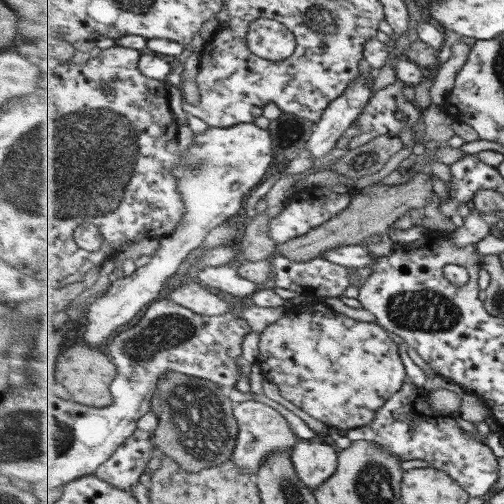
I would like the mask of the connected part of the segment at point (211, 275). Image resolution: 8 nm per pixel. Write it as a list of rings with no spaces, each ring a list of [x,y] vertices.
[[[236,260],[221,266],[208,266],[198,273],[200,281],[213,290],[220,289],[239,298],[253,299],[261,286],[251,280],[246,280],[235,272],[240,264],[241,262]]]

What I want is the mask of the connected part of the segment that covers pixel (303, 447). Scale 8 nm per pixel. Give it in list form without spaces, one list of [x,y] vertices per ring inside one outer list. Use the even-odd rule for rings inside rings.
[[[323,437],[319,440],[299,440],[291,454],[299,480],[312,492],[335,474],[338,468],[338,450]]]

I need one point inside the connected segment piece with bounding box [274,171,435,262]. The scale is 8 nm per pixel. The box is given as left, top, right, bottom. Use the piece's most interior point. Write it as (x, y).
(374, 209)

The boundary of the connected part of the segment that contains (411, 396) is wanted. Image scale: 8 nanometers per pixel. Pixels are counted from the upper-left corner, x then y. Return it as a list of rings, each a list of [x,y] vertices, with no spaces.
[[[406,381],[404,387],[388,400],[388,403],[377,411],[376,419],[367,426],[352,428],[345,433],[351,441],[367,440],[379,445],[385,452],[399,456],[399,462],[408,460],[423,460],[431,468],[437,468],[463,486],[470,498],[481,498],[492,490],[493,485],[499,480],[499,460],[493,450],[485,443],[475,441],[469,431],[465,432],[457,424],[455,417],[460,417],[458,412],[441,412],[428,403],[427,393],[417,388],[411,381]]]

